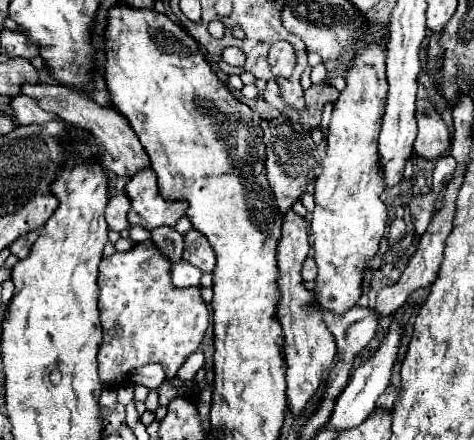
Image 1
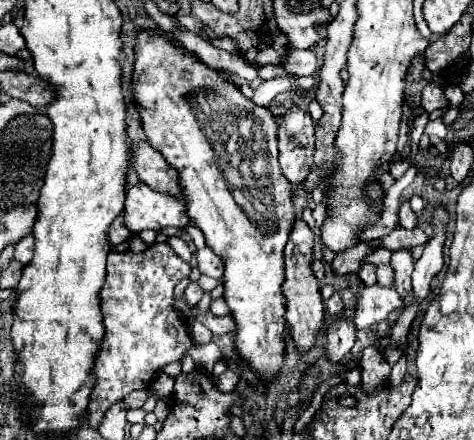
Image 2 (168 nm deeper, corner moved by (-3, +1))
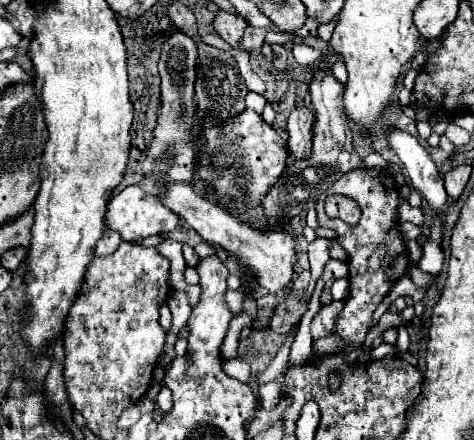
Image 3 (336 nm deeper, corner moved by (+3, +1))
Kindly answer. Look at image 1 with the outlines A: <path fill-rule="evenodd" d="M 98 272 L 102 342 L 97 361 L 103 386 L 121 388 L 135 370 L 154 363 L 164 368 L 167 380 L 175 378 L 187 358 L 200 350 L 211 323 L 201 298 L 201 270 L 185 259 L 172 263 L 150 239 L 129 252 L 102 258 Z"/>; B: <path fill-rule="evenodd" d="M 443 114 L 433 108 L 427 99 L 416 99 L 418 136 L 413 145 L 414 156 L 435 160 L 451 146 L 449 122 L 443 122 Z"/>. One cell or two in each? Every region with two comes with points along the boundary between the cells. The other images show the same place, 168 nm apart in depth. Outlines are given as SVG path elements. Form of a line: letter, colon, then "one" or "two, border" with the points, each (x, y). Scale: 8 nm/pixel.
A: two, border (172, 263), (169, 278), (175, 285), (180, 287), (199, 287)
B: one

